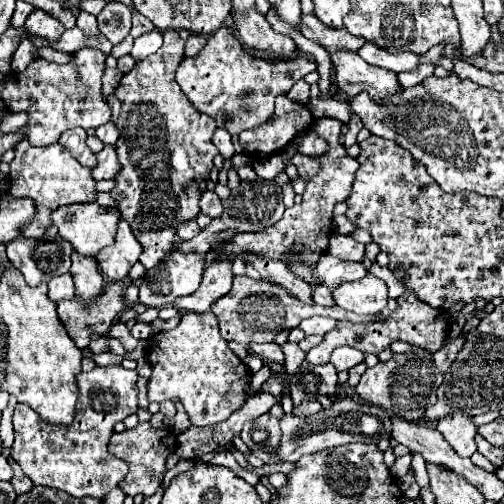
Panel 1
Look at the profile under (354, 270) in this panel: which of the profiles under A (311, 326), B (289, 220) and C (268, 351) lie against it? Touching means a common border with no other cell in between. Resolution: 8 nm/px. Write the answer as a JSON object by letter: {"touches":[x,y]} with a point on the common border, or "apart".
{"A":"apart","B":{"touches":[318,259]},"C":"apart"}

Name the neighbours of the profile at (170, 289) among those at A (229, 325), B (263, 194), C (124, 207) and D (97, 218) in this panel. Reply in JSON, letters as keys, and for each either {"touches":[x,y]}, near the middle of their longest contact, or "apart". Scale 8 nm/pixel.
{"A":"apart","B":{"touches":[189,252]},"C":{"touches":[161,260]},"D":"apart"}

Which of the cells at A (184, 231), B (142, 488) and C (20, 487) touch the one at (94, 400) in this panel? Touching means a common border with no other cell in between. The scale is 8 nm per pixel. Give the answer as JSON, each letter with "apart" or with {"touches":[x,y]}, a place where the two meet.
{"A":"apart","B":{"touches":[118,457]},"C":{"touches":[21,469]}}

